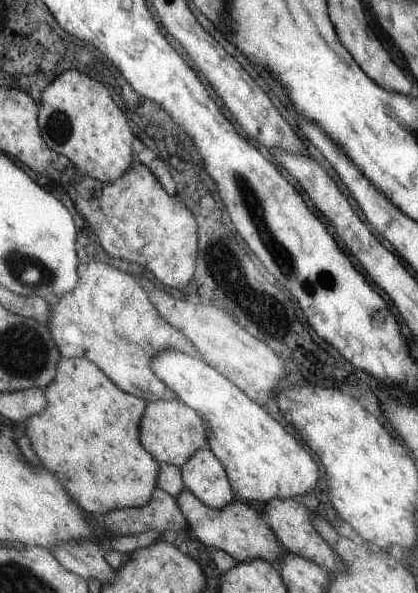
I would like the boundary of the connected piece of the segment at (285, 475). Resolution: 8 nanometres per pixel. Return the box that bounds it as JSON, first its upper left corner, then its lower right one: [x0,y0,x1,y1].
[151,348,319,505]

